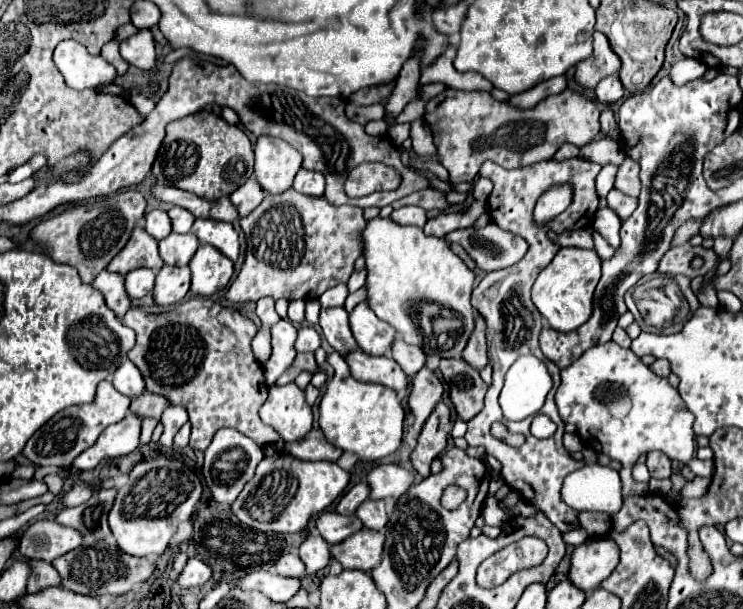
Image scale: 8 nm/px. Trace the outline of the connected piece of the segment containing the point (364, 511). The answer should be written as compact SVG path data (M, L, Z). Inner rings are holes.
M368 499L368 501L364 501L358 507L356 515L364 523L364 527L374 529L374 531L384 529L386 523L388 523L388 515L386 515L386 509L384 509L384 501L372 501L372 499Z

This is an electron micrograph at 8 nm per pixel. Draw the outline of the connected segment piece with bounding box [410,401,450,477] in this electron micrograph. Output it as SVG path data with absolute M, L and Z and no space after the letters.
M440 401L438 407L432 411L430 419L426 419L418 437L418 445L410 455L414 469L422 477L430 475L430 463L444 451L448 433L450 433L450 409Z

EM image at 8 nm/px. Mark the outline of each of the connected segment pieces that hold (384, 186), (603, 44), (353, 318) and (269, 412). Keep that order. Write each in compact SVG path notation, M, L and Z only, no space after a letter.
M362 163L346 179L346 195L366 197L376 191L392 191L400 185L400 175L382 163Z
M594 31L594 53L592 57L576 65L574 81L586 89L594 89L604 77L618 73L618 69L620 69L620 59L610 49L606 35L602 35L600 31Z
M366 301L358 303L350 313L350 329L358 347L368 355L388 355L396 337L394 327L378 319Z
M294 383L270 387L268 399L260 407L260 419L274 427L286 443L302 439L312 429L312 409L304 399L304 391Z

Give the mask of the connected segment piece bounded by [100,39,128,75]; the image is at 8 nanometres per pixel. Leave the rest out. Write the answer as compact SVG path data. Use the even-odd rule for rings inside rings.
M114 39L112 43L106 43L104 47L102 47L102 57L108 61L108 63L112 63L114 67L116 67L116 71L118 71L118 75L124 75L126 73L126 69L128 69L128 63L120 57L120 53L118 53L118 41Z

